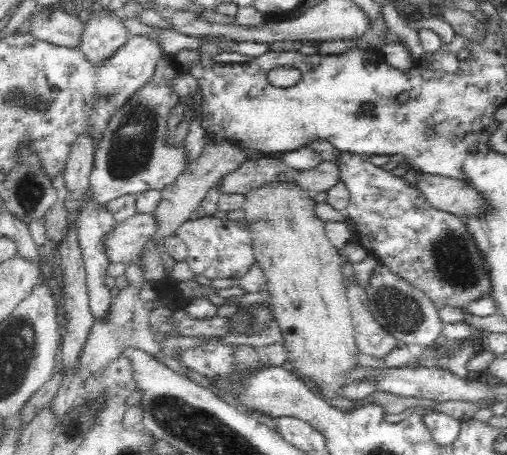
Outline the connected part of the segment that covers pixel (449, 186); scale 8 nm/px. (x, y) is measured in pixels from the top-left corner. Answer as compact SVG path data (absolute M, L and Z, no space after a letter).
M420 173L414 184L432 207L460 218L482 215L482 198L471 185L439 175Z

